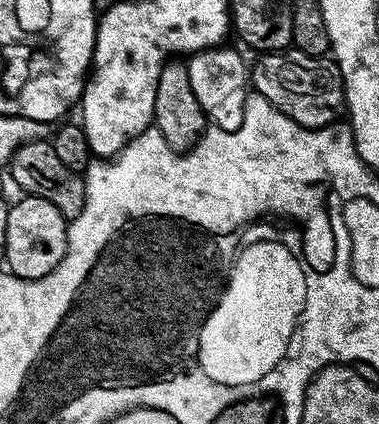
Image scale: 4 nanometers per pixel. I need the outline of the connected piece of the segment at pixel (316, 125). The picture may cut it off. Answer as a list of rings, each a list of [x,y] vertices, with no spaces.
[[[294,48],[282,52],[263,52],[249,70],[249,82],[254,93],[265,96],[273,108],[289,116],[307,130],[320,130],[340,121],[347,97],[343,91],[343,77],[339,63],[327,56],[306,54]]]

